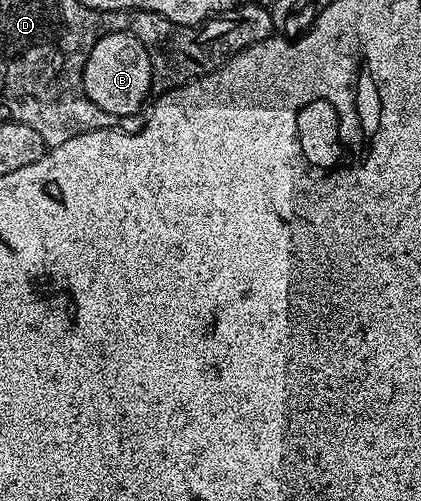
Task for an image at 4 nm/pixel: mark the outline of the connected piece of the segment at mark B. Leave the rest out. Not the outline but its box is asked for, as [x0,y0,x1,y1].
[83,30,153,117]

